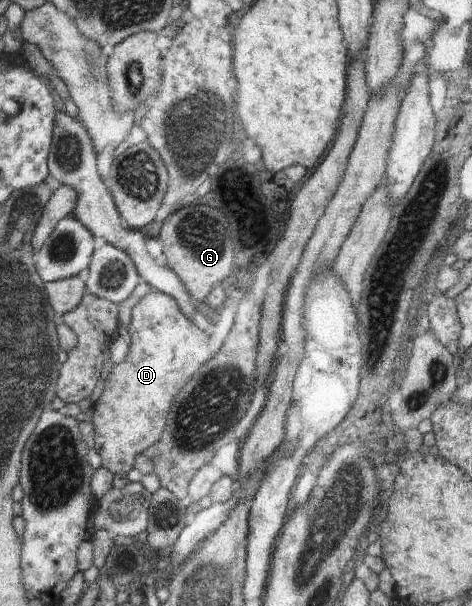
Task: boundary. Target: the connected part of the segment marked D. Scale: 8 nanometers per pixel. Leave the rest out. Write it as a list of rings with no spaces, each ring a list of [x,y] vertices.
[[[152,289],[141,298],[131,311],[131,322],[127,327],[131,341],[130,350],[124,362],[116,363],[111,374],[105,379],[100,398],[92,404],[94,408],[93,427],[95,428],[95,449],[101,456],[101,466],[113,475],[135,468],[135,458],[149,449],[164,432],[166,416],[170,412],[172,400],[196,372],[198,368],[212,358],[208,348],[208,336],[198,330],[182,314],[175,300],[166,293]]]

